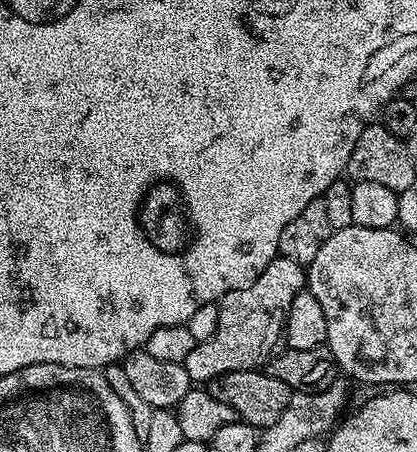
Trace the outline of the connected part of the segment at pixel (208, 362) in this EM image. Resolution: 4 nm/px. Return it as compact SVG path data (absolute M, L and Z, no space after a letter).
M275 257L272 262L249 284L229 292L217 305L217 328L204 342L196 342L193 352L182 362L192 383L206 384L225 372L258 370L270 363L284 341L283 325L293 298L305 289L307 270L297 260Z

